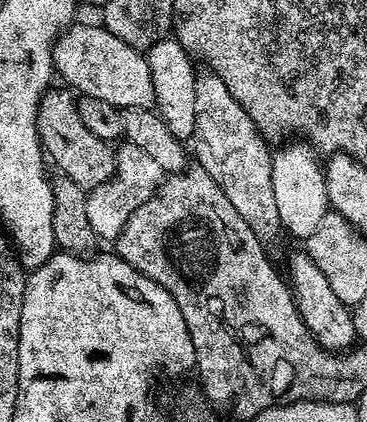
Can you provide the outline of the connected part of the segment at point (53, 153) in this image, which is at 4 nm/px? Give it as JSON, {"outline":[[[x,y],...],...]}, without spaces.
{"outline":[[[52,86],[43,93],[43,101],[37,110],[37,130],[46,159],[52,165],[55,163],[58,171],[77,186],[86,190],[100,188],[114,176],[116,151],[108,141],[97,138],[97,134],[92,134],[85,122],[81,122],[79,106],[70,87]]]}

